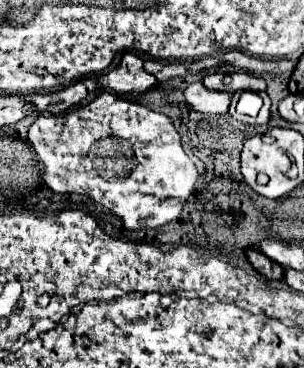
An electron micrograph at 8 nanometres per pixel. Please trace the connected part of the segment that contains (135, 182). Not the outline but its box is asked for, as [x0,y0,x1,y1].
[28,92,198,230]

